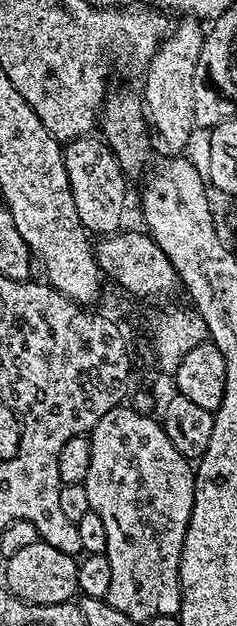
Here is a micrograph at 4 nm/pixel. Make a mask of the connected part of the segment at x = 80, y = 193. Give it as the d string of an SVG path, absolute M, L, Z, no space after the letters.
M87 134L69 141L63 149L63 156L76 214L87 233L103 236L119 231L123 225L128 178L109 145L99 137Z

